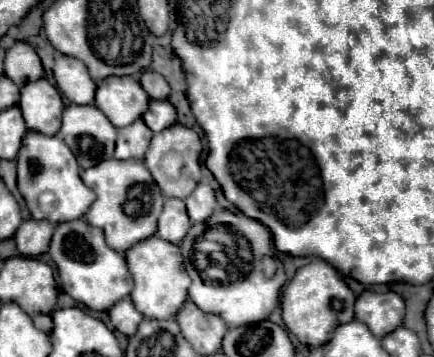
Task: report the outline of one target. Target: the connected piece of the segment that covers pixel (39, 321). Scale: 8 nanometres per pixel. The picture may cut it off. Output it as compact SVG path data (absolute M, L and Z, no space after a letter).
M37 314L37 316L33 318L33 322L35 322L35 326L37 326L41 332L51 334L51 330L53 330L53 318L51 318L49 314Z

